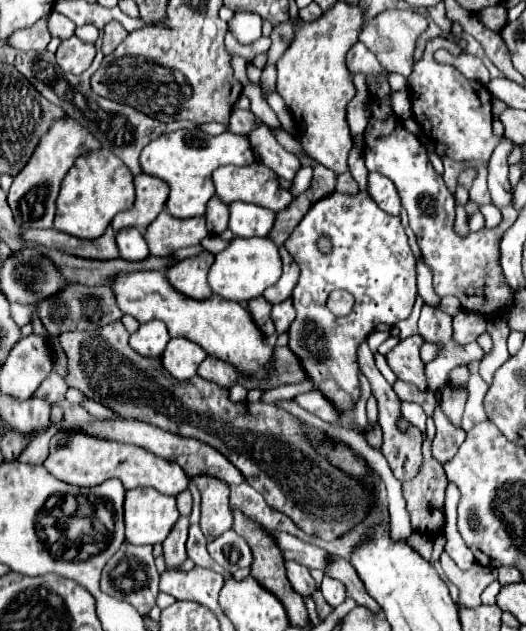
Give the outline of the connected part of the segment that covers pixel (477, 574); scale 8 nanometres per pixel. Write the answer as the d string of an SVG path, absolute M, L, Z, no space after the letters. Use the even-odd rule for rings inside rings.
M442 553L440 557L442 569L446 573L446 577L460 587L460 607L478 607L480 605L480 593L498 579L498 571L490 569L490 567L482 567L482 565L472 565L468 571L462 571L448 553Z

